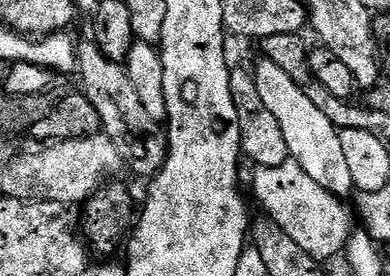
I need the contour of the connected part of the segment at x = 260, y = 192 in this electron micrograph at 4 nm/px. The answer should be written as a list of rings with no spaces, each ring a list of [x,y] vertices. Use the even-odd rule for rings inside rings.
[[[291,160],[277,166],[266,166],[255,171],[252,190],[260,201],[265,215],[274,220],[298,244],[312,248],[317,255],[337,254],[348,245],[353,233],[352,218],[345,203],[336,195],[326,192],[298,163]],[[316,242],[316,246],[314,245]]]

